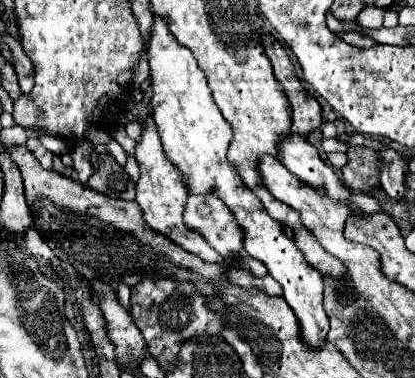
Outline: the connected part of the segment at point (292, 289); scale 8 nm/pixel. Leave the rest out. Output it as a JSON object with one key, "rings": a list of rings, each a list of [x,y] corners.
{"rings":[[[155,17],[153,35],[149,41],[149,65],[153,79],[153,119],[163,143],[167,159],[181,171],[189,195],[213,195],[223,199],[231,209],[239,227],[243,229],[245,251],[263,261],[275,281],[283,285],[283,299],[299,317],[303,339],[311,347],[325,343],[329,331],[329,319],[323,311],[323,281],[317,269],[311,269],[303,261],[303,253],[293,239],[283,231],[283,225],[269,217],[263,203],[245,187],[237,171],[227,161],[227,149],[231,143],[231,127],[219,113],[211,89],[207,87],[205,73],[199,69],[191,51],[173,37],[165,21]]]}

